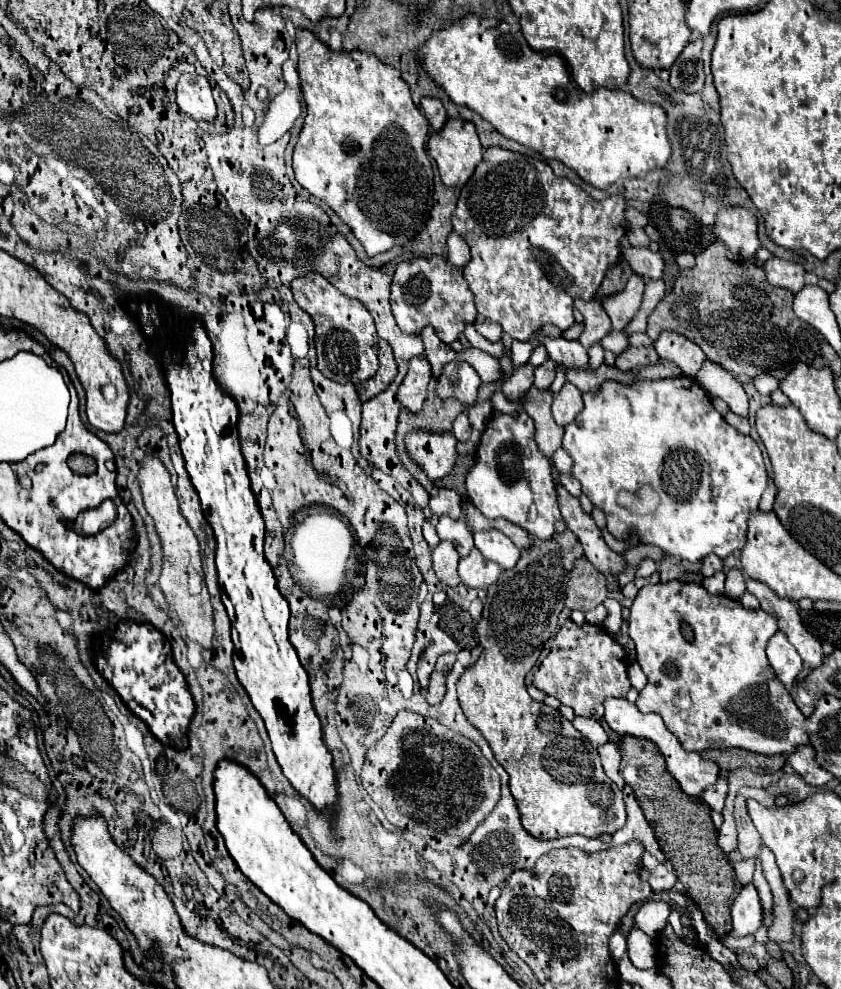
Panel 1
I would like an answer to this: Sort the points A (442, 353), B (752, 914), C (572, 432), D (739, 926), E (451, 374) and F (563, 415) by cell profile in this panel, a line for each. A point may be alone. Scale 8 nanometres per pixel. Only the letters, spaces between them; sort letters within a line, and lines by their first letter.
A
B D
C
E
F

